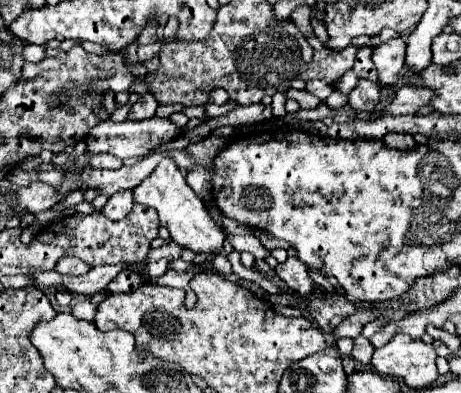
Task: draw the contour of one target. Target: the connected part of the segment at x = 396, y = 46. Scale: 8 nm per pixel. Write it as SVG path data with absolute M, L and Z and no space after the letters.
M400 36L392 38L388 42L382 42L380 46L374 48L372 60L374 60L378 74L380 74L378 84L382 88L396 86L398 74L404 66L404 60L406 60L406 42Z

